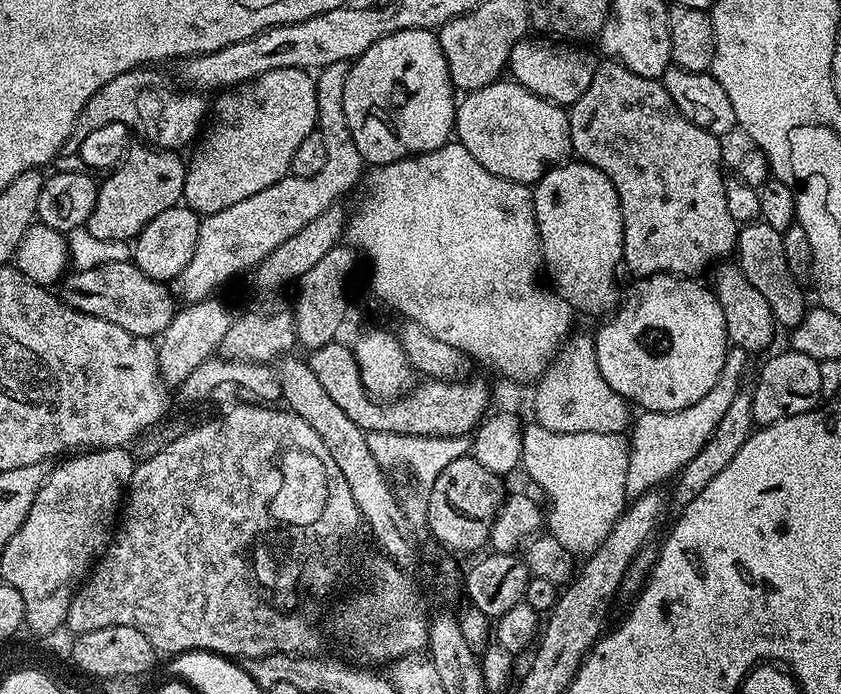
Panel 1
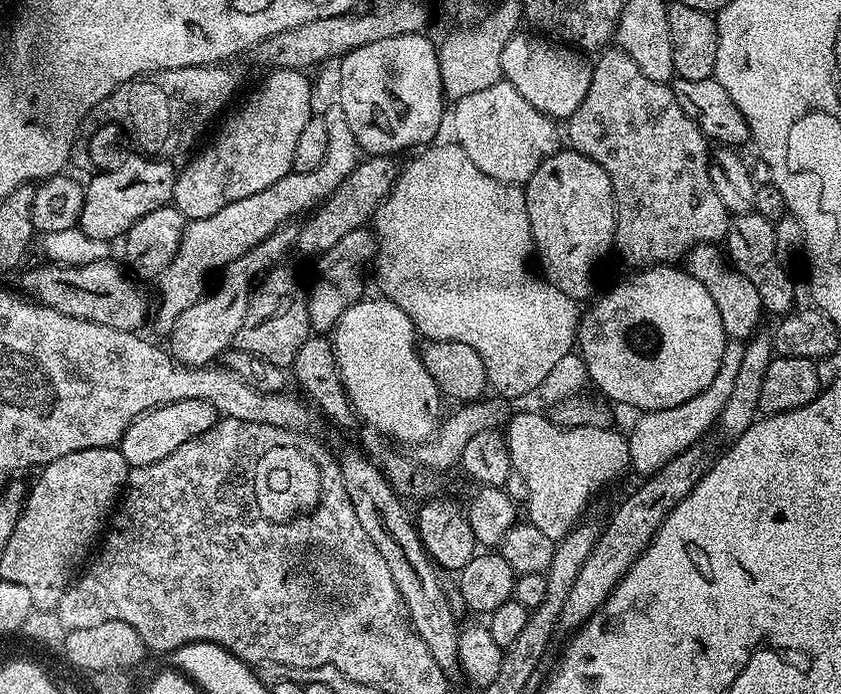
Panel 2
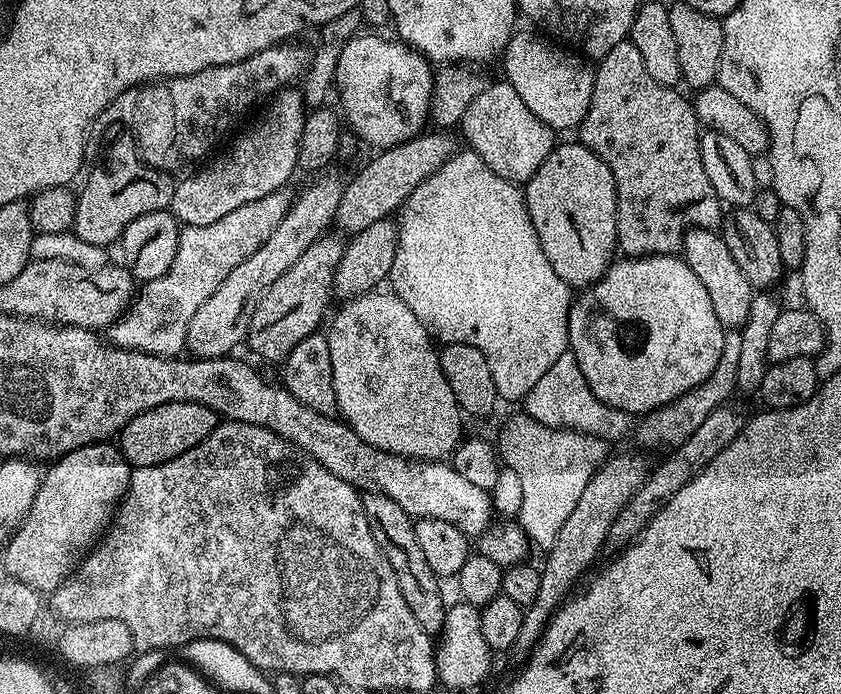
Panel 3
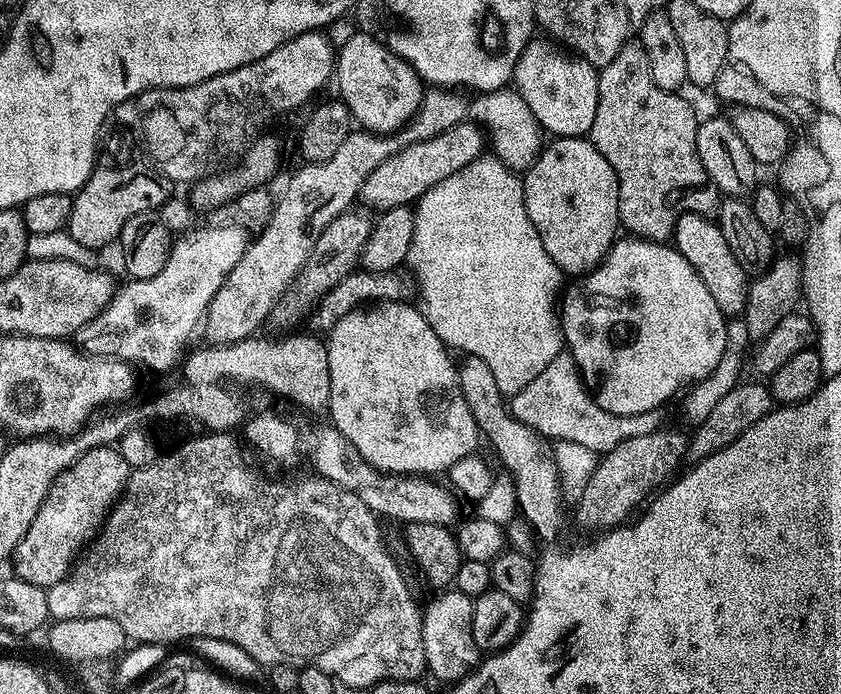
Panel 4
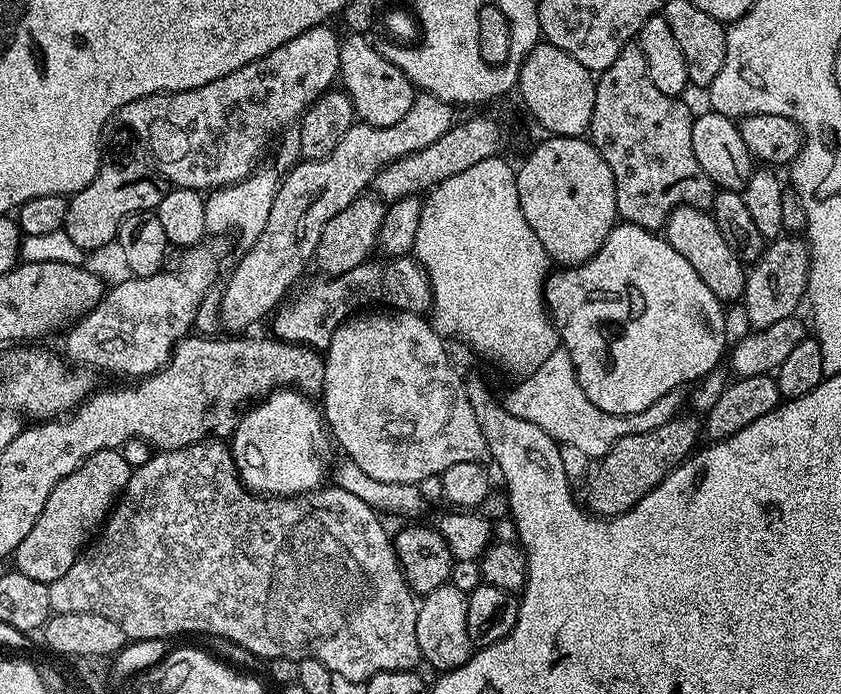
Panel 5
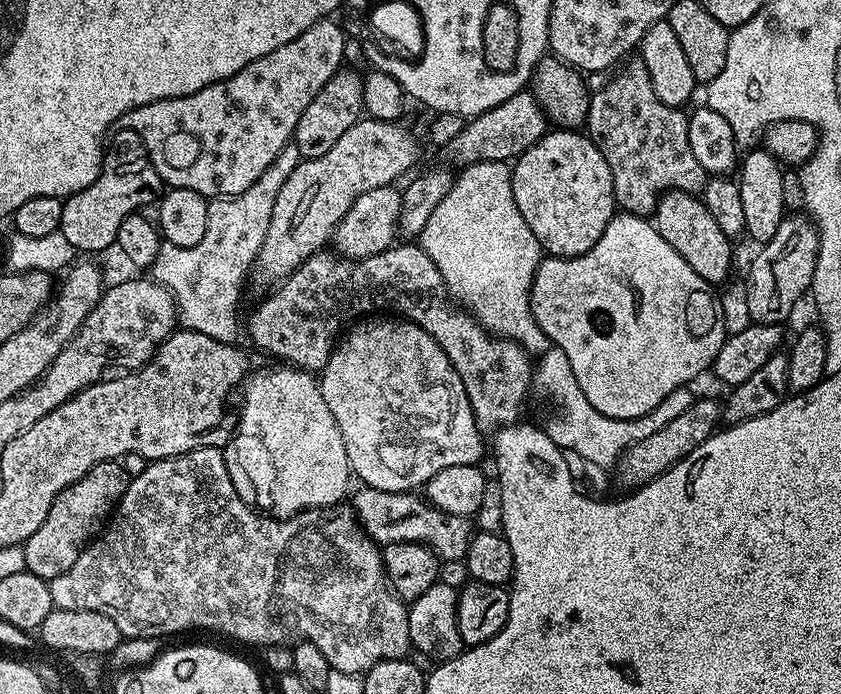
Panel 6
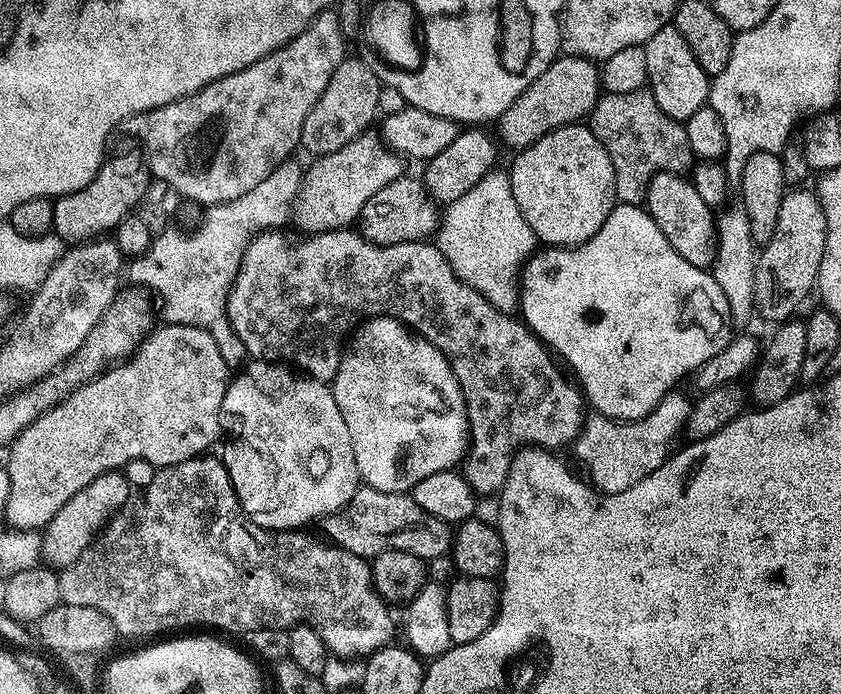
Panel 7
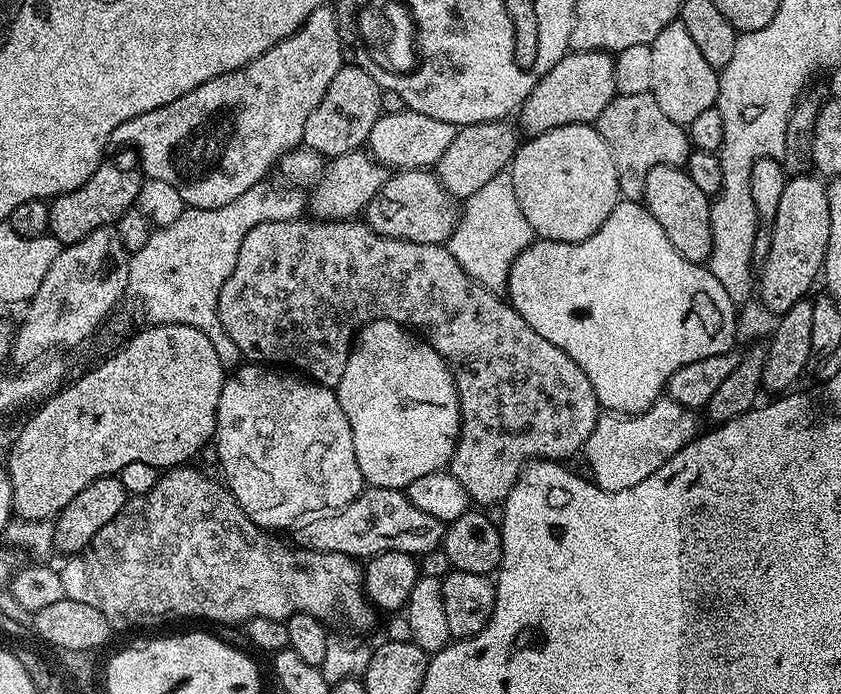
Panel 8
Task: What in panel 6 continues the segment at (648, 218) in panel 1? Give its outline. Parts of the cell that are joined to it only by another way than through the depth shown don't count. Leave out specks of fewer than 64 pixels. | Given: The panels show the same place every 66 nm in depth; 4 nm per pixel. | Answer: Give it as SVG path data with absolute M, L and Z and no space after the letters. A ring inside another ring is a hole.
M632 59L605 88L591 93L586 135L600 148L606 166L610 166L617 205L634 216L648 218L665 192L677 188L693 194L703 193L704 183L710 176L698 158L694 158L694 150L690 150L688 116L681 109L666 106L654 94L643 60Z

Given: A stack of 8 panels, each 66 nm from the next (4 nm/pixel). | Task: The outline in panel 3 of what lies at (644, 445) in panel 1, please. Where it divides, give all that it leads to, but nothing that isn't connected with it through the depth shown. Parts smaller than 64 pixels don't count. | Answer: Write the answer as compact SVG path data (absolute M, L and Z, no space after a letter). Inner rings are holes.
M725 331L724 341L722 342L722 358L718 358L718 366L714 366L710 378L706 378L706 382L694 386L694 390L674 398L674 402L647 413L641 419L644 420L641 424L639 421L634 436L637 436L648 448L664 448L663 450L671 449L673 446L682 443L686 438L690 438L690 434L694 434L694 430L698 430L698 426L702 426L702 421L710 415L710 410L729 403L733 399L732 392L737 391L738 361L741 350L742 334L740 331Z

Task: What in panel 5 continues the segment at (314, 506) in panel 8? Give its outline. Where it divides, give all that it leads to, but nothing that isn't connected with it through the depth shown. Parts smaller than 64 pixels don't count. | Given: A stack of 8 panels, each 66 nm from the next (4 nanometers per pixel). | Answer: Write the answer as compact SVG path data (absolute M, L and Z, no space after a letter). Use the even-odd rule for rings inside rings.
M291 388L269 391L256 403L260 402L241 418L230 439L240 481L249 492L264 498L315 493L325 483L324 464L320 461L320 447L324 444L324 432L326 434L323 411Z

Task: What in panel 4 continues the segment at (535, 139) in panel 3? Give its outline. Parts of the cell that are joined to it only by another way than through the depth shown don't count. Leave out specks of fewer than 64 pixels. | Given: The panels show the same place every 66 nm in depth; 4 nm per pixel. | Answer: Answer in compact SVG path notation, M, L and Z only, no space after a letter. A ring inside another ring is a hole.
M511 87L481 92L471 97L468 115L486 133L491 155L513 170L526 170L536 160L542 147L540 123L530 114L530 106Z

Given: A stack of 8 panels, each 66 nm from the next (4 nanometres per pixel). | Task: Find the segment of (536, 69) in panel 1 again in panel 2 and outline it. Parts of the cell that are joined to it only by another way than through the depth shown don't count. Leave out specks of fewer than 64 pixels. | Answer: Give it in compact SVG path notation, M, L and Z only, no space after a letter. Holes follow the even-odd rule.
M527 31L517 32L506 42L506 50L502 50L502 77L530 102L530 106L557 122L567 121L574 110L582 106L586 90L590 90L592 64L584 61L585 57L577 49Z

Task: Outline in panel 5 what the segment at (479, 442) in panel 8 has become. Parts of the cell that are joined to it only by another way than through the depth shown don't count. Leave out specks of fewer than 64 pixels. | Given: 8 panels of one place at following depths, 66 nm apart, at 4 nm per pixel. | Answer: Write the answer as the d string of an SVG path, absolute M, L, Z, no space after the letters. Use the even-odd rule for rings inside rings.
M411 255L406 256L397 256L391 262L384 262L388 264L372 264L373 262L365 262L363 264L359 264L358 266L354 266L354 270L346 270L346 274L338 274L337 276L330 276L324 279L321 279L321 284L312 284L308 289L305 290L304 296L300 296L296 301L293 302L292 305L289 306L288 312L284 312L285 310L280 310L275 313L274 319L276 321L273 322L272 328L274 331L275 339L284 340L287 344L304 344L308 348L314 348L317 350L327 349L328 344L331 342L331 336L334 334L337 327L342 324L349 317L354 317L361 310L371 309L373 306L371 304L382 304L378 306L383 306L388 310L399 310L402 312L415 312L419 314L424 314L429 311L432 307L432 287L430 286L430 282L428 281L428 273L425 272L424 267L418 263L415 258Z

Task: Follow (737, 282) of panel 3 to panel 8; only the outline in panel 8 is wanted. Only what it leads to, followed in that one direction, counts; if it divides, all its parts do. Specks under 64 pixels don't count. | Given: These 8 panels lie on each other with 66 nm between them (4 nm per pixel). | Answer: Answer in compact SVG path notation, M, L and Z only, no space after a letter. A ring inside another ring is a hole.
M659 164L646 174L644 199L642 201L649 214L662 226L666 238L674 245L674 250L695 264L704 264L712 253L712 227L710 197L698 190L694 178L678 164Z

